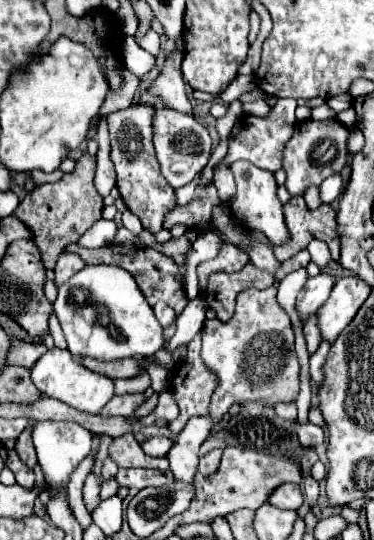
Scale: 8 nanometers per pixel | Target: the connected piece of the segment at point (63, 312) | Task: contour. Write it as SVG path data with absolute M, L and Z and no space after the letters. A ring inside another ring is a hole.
M84 266L66 286L58 288L54 312L74 358L144 358L152 356L164 342L162 326L158 324L152 306L142 296L134 276L120 266Z

